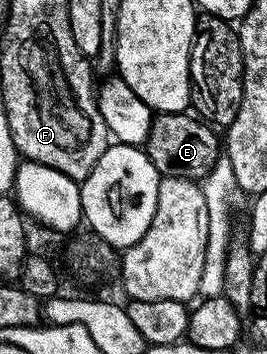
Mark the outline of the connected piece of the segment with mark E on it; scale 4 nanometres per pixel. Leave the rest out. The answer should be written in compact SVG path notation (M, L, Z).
M156 113L151 119L149 136L145 143L145 153L164 178L188 178L194 182L207 177L221 155L221 138L202 117L194 113Z

